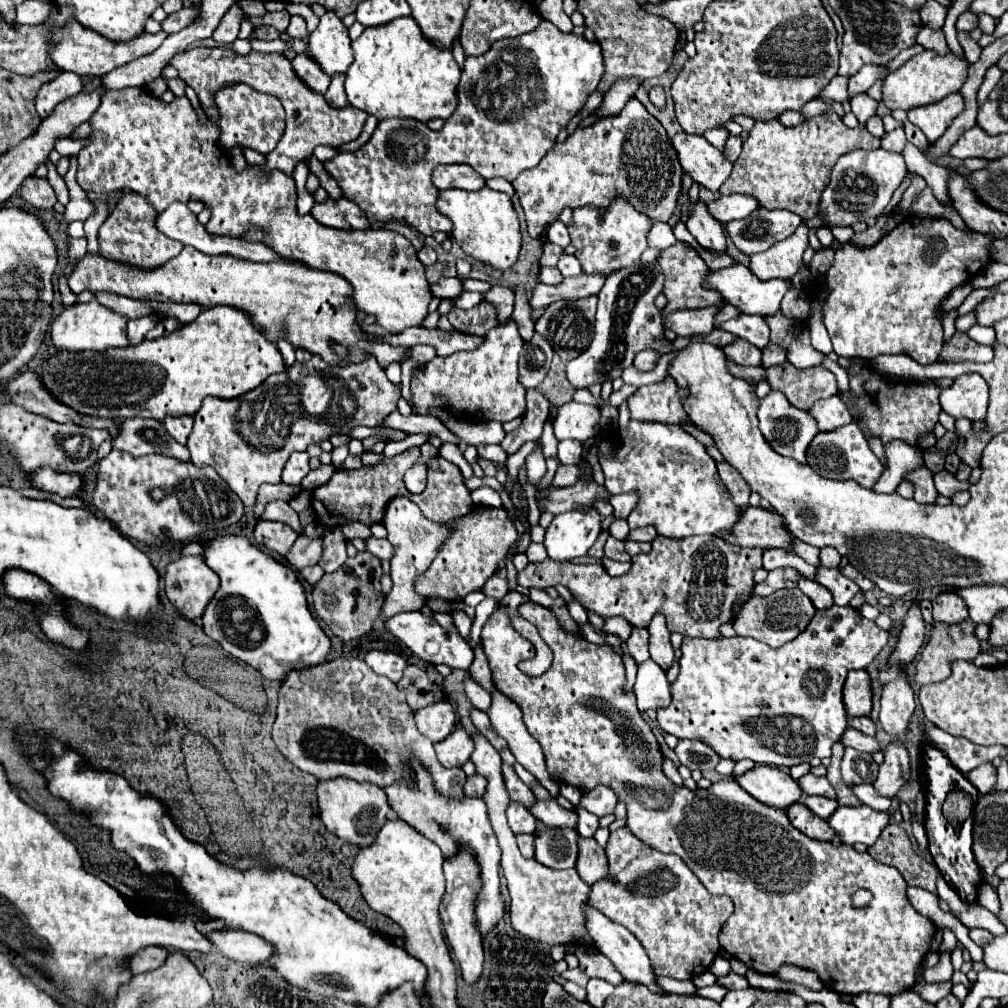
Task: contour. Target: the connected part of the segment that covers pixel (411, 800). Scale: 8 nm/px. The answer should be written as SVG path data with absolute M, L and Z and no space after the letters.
M415 766L415 776L411 782L397 782L395 786L385 788L389 796L389 804L393 812L417 828L423 836L439 844L445 856L451 856L457 852L457 848L473 848L477 862L483 870L483 890L481 898L477 902L477 914L479 914L479 930L481 936L485 936L503 916L503 898L499 892L499 846L495 842L495 834L491 830L491 822L487 818L487 808L483 806L481 798L463 798L463 800L447 800L431 788L431 780L427 772L419 766Z

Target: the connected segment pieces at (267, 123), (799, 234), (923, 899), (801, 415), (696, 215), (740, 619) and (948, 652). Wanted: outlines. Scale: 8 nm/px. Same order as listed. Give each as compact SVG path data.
M233 84L219 90L219 94L215 96L215 104L221 110L221 120L219 120L221 150L229 152L235 146L247 146L261 154L267 154L279 142L285 126L285 114L279 98L251 90L251 86L247 84Z
M803 220L801 226L795 230L795 234L791 234L789 238L771 246L765 252L753 254L749 268L761 280L771 280L771 278L791 280L797 274L797 270L801 268L803 252L809 248L807 234L809 234L809 228Z
M907 888L907 898L911 902L911 906L921 912L923 916L931 918L937 926L947 926L955 932L957 940L971 952L971 958L975 962L983 960L983 948L977 946L971 938L969 938L969 928L963 926L951 912L943 912L939 908L939 898L933 894L933 892L925 892L925 890L919 890L919 888Z
M771 390L765 398L759 400L757 418L759 418L761 434L765 436L765 440L777 454L789 456L789 458L805 464L805 450L807 450L809 442L815 438L815 434L819 432L815 418L811 418L809 410L795 408L791 402L787 402L787 398L779 390Z
M679 192L677 198L677 206L681 208L683 214L687 214L687 230L695 236L695 240L707 248L707 250L715 250L715 252L725 252L725 236L721 230L721 224L715 222L715 218L709 214L707 204L703 200L697 200L695 204L689 200L687 192Z
M783 588L767 598L747 600L747 604L743 604L737 618L733 620L733 628L737 636L749 636L769 644L771 648L781 648L783 644L795 640L809 626L815 614L817 614L817 608L799 588Z
M967 618L959 624L953 624L953 626L945 624L945 622L933 622L929 642L923 646L923 650L915 662L915 674L909 678L909 682L913 682L919 688L927 686L927 684L943 682L945 678L951 676L951 664L955 660L971 662L981 652L981 642L975 636L975 628L977 628L977 624L971 618Z

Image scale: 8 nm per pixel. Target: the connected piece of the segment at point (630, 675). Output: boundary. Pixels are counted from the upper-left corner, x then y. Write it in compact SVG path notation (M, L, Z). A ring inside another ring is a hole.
M624 654L622 656L622 660L625 666L626 676L627 676L625 690L631 690L636 680L637 664L629 654Z

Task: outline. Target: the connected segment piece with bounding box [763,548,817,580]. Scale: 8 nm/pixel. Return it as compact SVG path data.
M767 548L767 550L763 550L763 568L765 570L775 570L775 568L781 568L781 566L797 568L801 574L809 576L809 580L815 578L815 570L817 570L817 568L805 564L791 550L783 550L783 548Z

